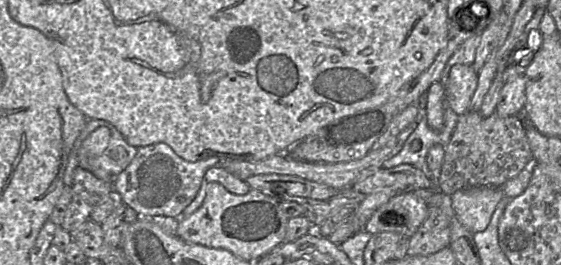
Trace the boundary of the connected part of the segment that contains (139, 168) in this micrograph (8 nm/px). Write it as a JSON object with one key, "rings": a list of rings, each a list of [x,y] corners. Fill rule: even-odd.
{"rings":[[[165,143],[137,147],[131,163],[114,180],[113,189],[122,196],[124,204],[134,209],[140,217],[166,216],[179,219],[197,195],[206,171],[219,164],[221,160],[216,156],[188,162]]]}

